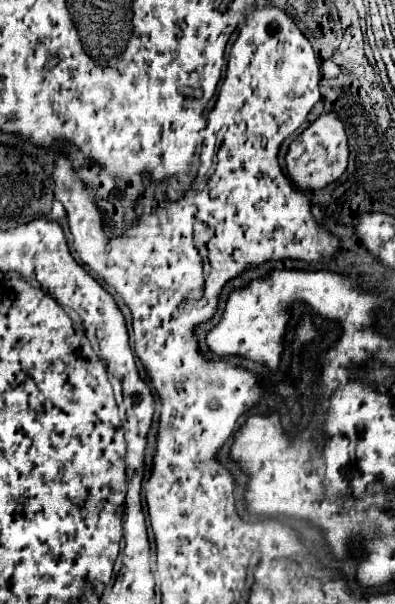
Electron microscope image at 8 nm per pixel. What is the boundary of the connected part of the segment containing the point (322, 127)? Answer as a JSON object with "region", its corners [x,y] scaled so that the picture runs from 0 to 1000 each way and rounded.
{"region":[[[841,187],[810,190],[780,214],[770,214],[734,240],[724,257],[724,273],[739,300],[775,316],[825,310],[830,303],[851,300],[876,273],[881,273],[881,227],[871,220],[871,207]]]}

